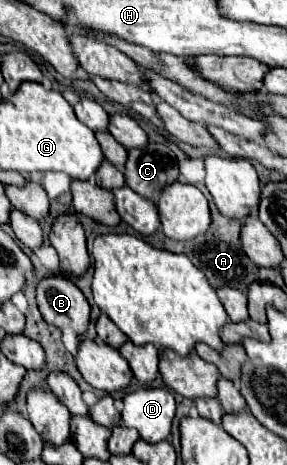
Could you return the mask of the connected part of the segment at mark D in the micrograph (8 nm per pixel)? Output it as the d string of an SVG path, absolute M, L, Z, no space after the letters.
M139 389L123 397L121 425L139 431L143 441L157 443L171 435L175 399L167 389Z

